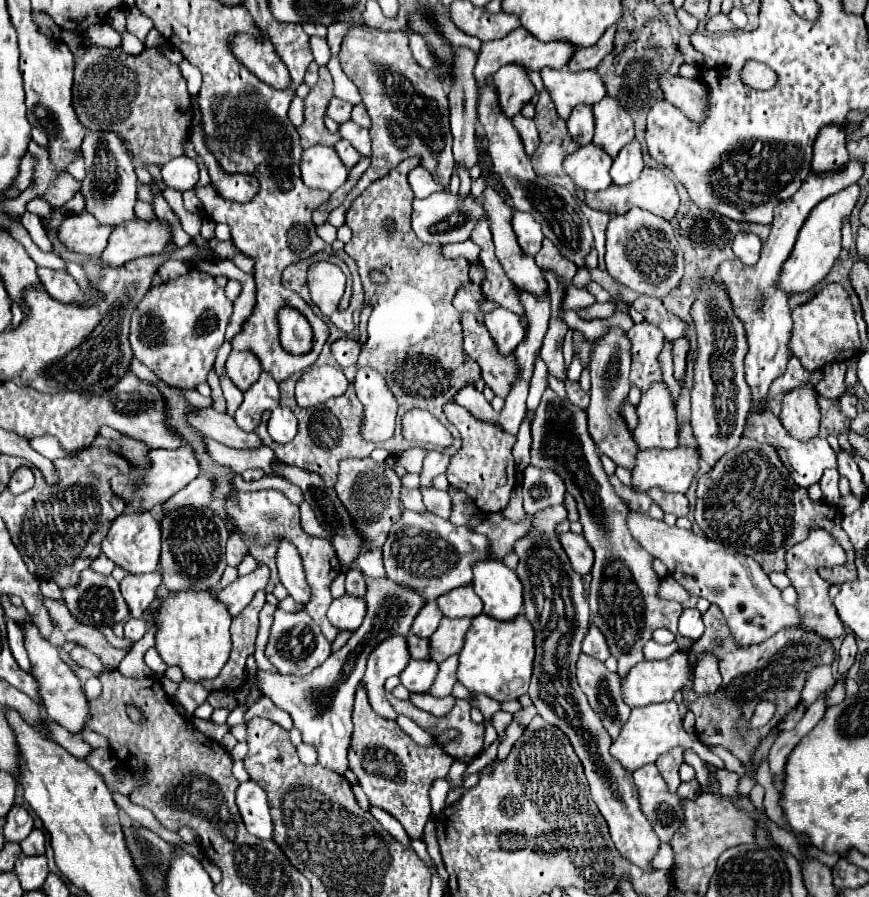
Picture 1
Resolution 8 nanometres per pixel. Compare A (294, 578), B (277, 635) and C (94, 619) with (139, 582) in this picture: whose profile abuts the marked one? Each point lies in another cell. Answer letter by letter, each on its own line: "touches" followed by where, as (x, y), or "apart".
A: apart
B: apart
C: touches (124, 600)

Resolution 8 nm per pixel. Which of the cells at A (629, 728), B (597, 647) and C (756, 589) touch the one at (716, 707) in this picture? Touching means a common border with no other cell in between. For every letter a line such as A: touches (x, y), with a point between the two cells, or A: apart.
A: touches (700, 742)
B: apart
C: touches (769, 637)

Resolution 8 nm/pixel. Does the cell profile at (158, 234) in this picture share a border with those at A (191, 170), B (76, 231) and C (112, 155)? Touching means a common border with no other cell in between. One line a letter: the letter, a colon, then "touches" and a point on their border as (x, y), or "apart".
A: apart
B: touches (107, 242)
C: touches (124, 222)

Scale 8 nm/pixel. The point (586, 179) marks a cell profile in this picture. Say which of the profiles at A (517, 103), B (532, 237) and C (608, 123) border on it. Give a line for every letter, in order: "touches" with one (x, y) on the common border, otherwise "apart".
A: apart
B: apart
C: touches (603, 150)

